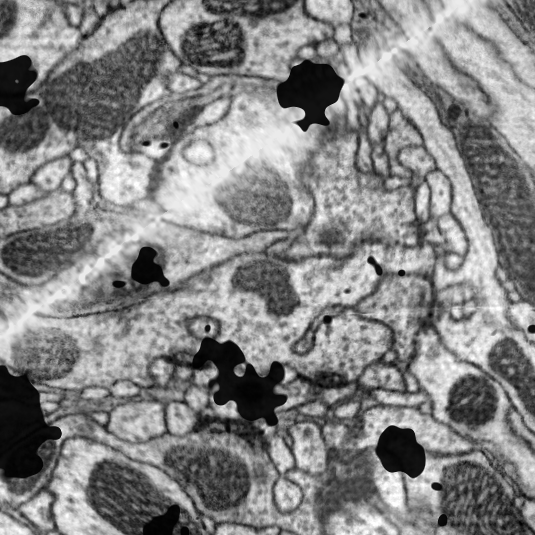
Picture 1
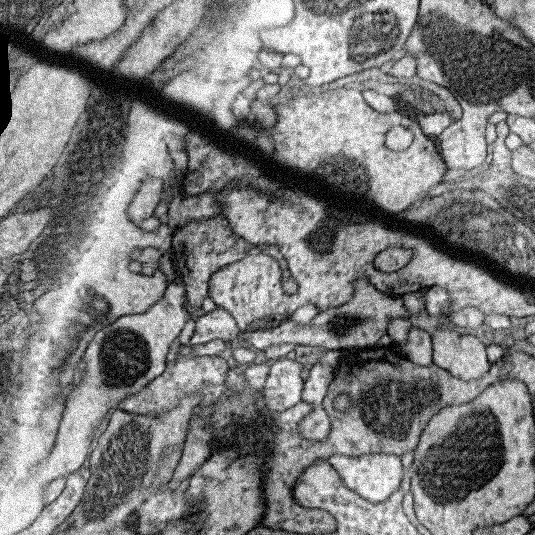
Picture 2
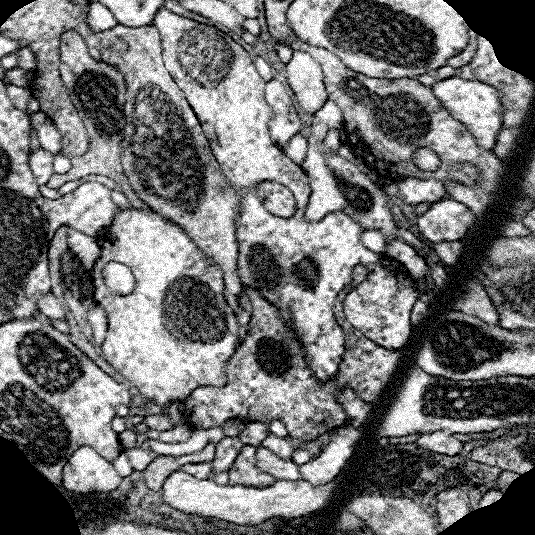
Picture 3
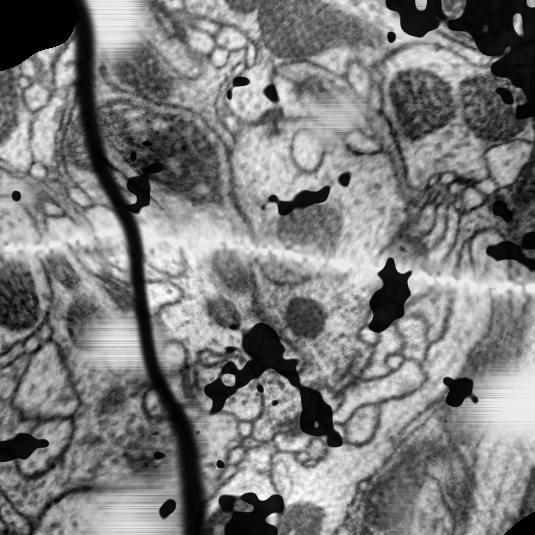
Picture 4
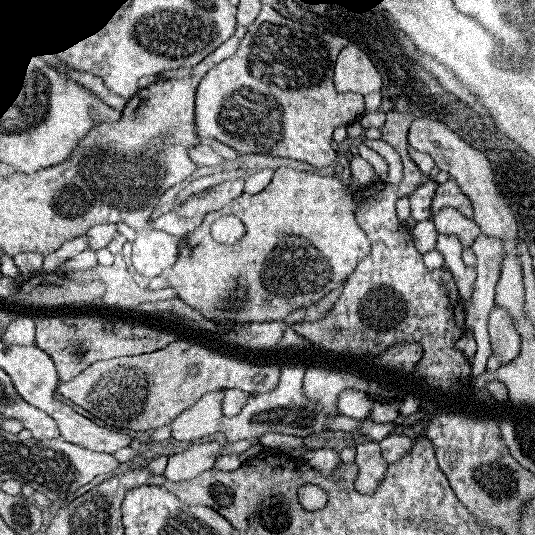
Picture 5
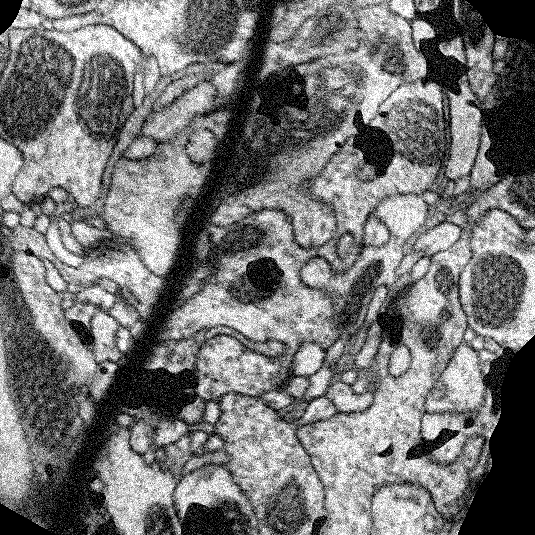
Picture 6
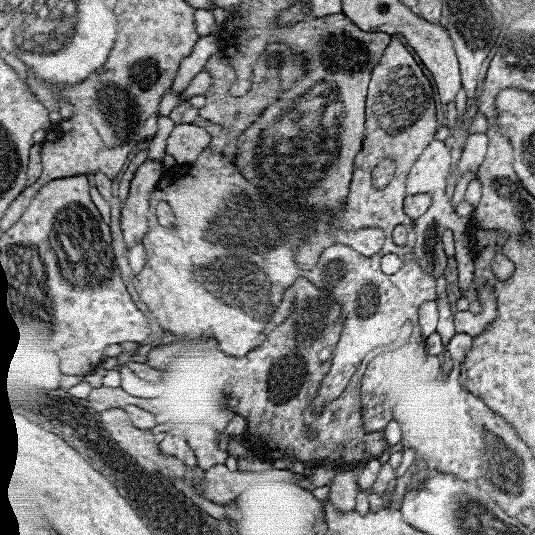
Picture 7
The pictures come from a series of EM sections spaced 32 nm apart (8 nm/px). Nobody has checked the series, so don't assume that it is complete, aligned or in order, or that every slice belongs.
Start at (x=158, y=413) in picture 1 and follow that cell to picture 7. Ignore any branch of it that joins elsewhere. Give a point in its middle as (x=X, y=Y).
(x=476, y=148)

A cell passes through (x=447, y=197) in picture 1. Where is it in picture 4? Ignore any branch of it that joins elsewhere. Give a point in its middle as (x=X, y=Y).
(x=408, y=377)

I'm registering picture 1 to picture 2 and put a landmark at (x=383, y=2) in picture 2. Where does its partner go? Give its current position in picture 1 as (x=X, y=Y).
(x=198, y=17)

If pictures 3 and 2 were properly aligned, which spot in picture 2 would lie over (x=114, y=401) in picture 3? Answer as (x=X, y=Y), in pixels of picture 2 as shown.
(x=312, y=71)

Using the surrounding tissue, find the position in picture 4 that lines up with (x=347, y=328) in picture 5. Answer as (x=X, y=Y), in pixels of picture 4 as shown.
(x=276, y=302)

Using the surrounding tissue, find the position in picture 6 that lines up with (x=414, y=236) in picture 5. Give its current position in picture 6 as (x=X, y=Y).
(x=128, y=305)

